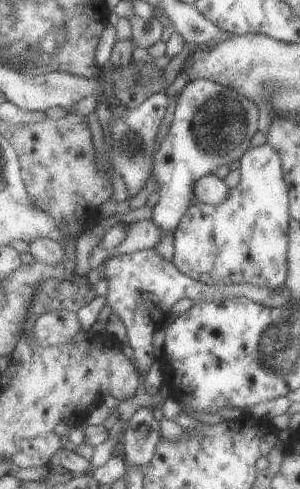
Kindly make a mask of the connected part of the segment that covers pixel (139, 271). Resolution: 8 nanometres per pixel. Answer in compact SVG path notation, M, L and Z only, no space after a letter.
M152 248L129 254L113 255L100 266L100 272L107 281L105 304L111 307L111 313L117 315L117 319L123 323L123 327L126 329L126 342L132 349L132 364L137 371L137 379L139 379L135 393L137 395L144 393L145 377L153 363L151 334L157 321L161 321L164 314L168 313L179 299L190 299L192 302L213 302L229 301L245 295L251 301L260 302L262 299L270 297L271 291L273 291L269 287L253 287L253 285L239 285L239 283L235 283L235 285L207 285L201 281L193 281L191 277L177 271L172 263L161 259Z

